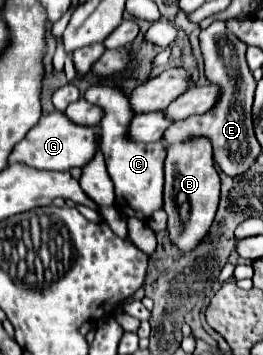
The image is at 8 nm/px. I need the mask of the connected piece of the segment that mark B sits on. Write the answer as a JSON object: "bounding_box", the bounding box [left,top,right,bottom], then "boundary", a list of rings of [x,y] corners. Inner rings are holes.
{"bounding_box":[164,142,220,252],"boundary":[[[210,142],[172,144],[166,156],[166,184],[164,184],[164,212],[168,214],[168,236],[180,252],[192,252],[208,236],[220,202],[220,176],[214,168]]]}

